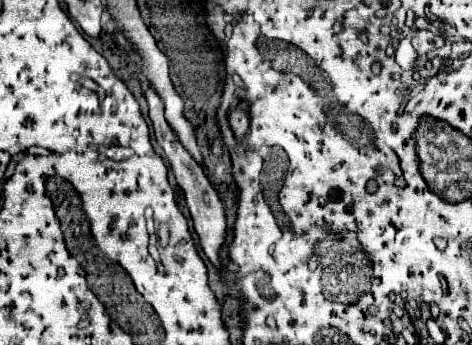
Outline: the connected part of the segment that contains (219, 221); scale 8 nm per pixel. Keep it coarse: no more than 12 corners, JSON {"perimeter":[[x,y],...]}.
{"perimeter":[[143,82],[155,138],[167,154],[199,244],[221,270],[223,204],[203,168],[175,140],[163,102]]}

